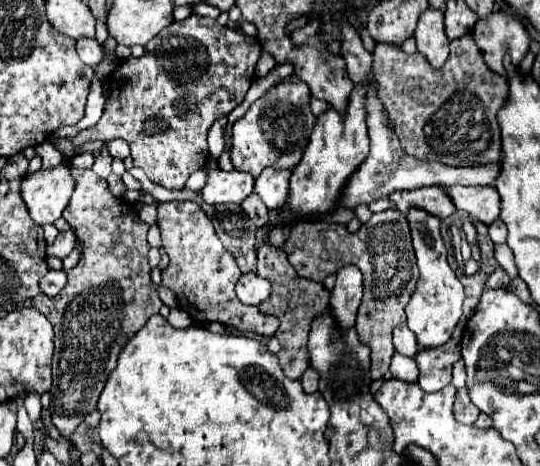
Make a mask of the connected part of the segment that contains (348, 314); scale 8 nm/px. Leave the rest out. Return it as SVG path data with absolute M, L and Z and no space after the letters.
M347 264L337 272L335 288L331 290L331 310L341 328L355 324L355 314L363 296L363 274L355 264Z

